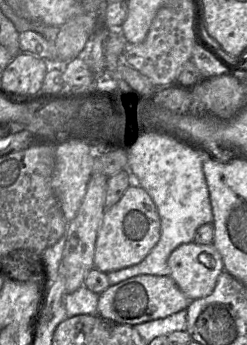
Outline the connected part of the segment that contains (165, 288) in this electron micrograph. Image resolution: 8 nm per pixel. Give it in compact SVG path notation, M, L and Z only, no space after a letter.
M138 275L99 294L97 315L117 324L135 326L186 310L190 301L170 276Z

